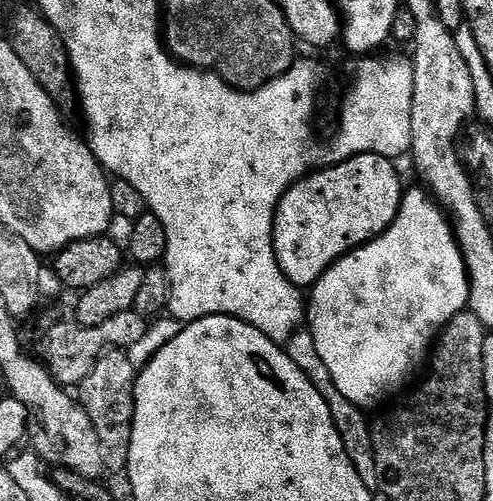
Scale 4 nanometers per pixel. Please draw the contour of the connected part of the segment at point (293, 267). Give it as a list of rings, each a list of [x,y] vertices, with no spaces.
[[[367,152],[361,156],[351,156],[341,164],[321,167],[286,190],[286,194],[280,199],[280,205],[276,207],[272,245],[282,274],[286,274],[293,286],[301,290],[311,289],[320,275],[341,256],[376,239],[392,225],[402,199],[400,176],[392,164],[395,163],[389,157],[380,156],[377,152]]]

